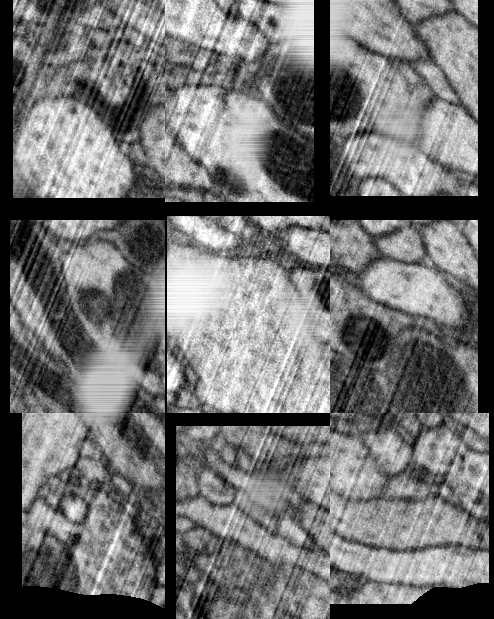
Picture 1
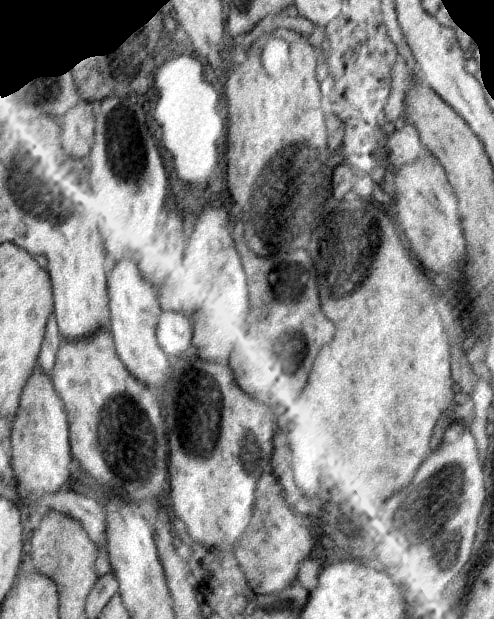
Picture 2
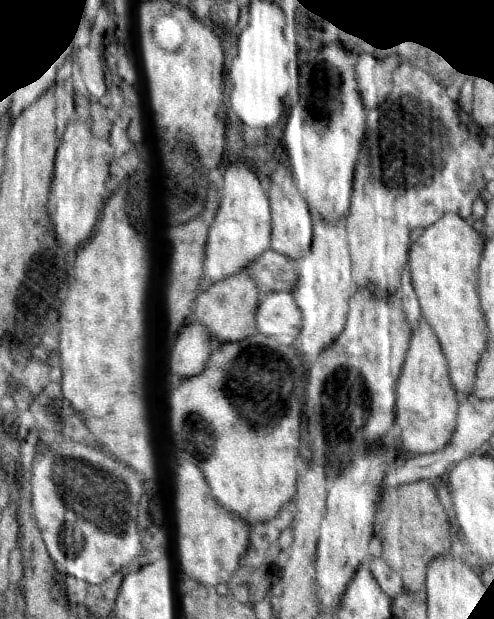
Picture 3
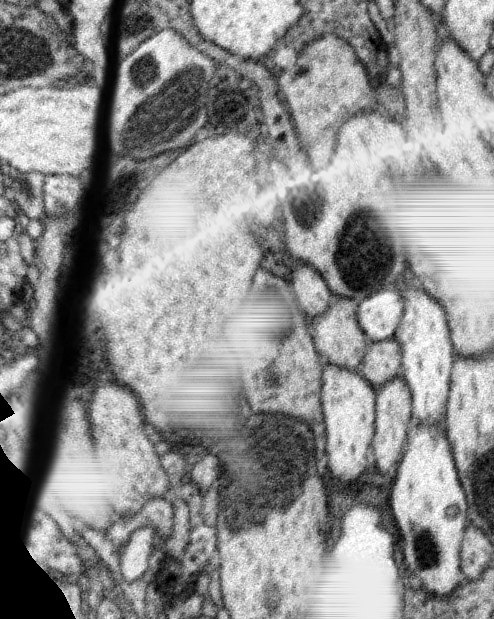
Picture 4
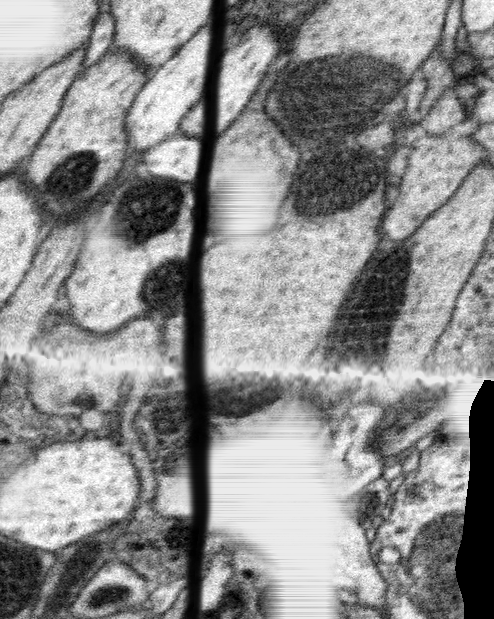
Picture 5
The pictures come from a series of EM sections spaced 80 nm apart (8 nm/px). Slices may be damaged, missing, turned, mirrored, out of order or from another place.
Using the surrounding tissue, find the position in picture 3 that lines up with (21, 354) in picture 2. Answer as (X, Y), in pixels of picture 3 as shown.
(438, 323)

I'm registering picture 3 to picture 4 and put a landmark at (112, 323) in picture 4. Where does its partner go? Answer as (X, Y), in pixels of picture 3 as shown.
(84, 295)

